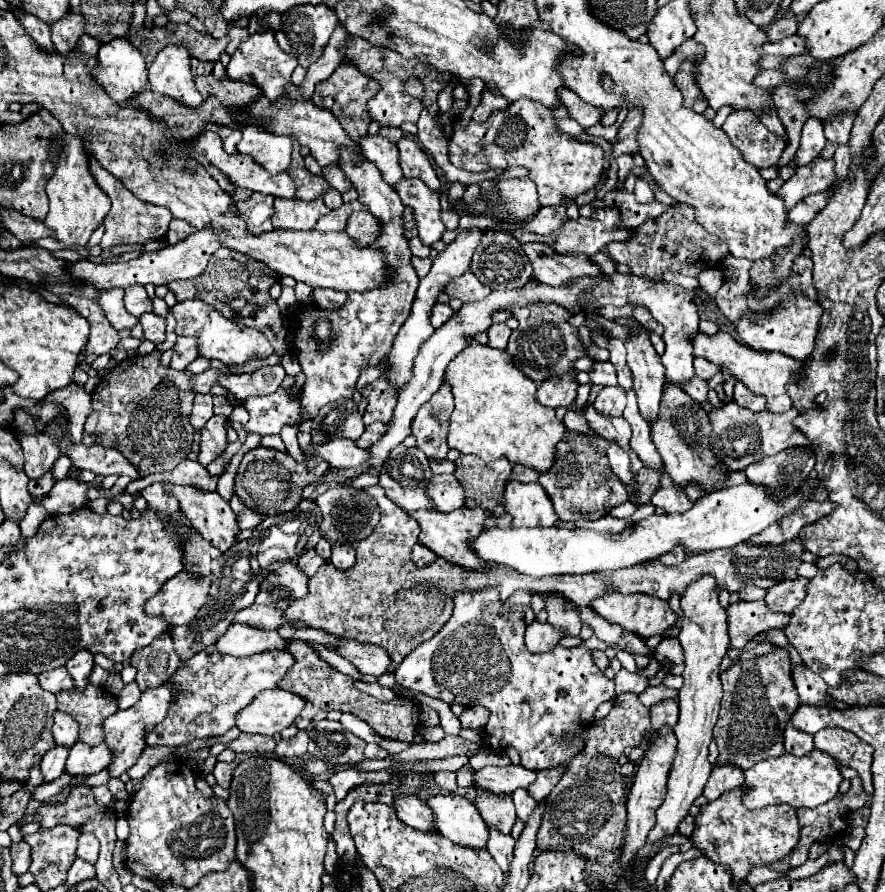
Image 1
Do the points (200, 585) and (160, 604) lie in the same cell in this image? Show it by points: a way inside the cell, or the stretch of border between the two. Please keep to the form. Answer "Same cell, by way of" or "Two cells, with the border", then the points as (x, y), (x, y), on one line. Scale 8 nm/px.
Same cell, by way of (161, 602)

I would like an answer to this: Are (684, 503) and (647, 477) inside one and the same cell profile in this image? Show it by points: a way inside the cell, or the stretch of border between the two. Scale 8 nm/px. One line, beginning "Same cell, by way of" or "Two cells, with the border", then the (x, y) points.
Two cells, with the border (651, 502), (652, 496), (657, 491), (659, 491), (659, 485), (662, 483), (664, 474)

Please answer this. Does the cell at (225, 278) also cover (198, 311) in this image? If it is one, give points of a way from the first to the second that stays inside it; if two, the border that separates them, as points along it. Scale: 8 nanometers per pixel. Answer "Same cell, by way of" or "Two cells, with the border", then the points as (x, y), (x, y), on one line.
Two cells, with the border (202, 302), (209, 304), (220, 312), (222, 316), (228, 317), (230, 320), (242, 324), (242, 326), (256, 328), (273, 346)

